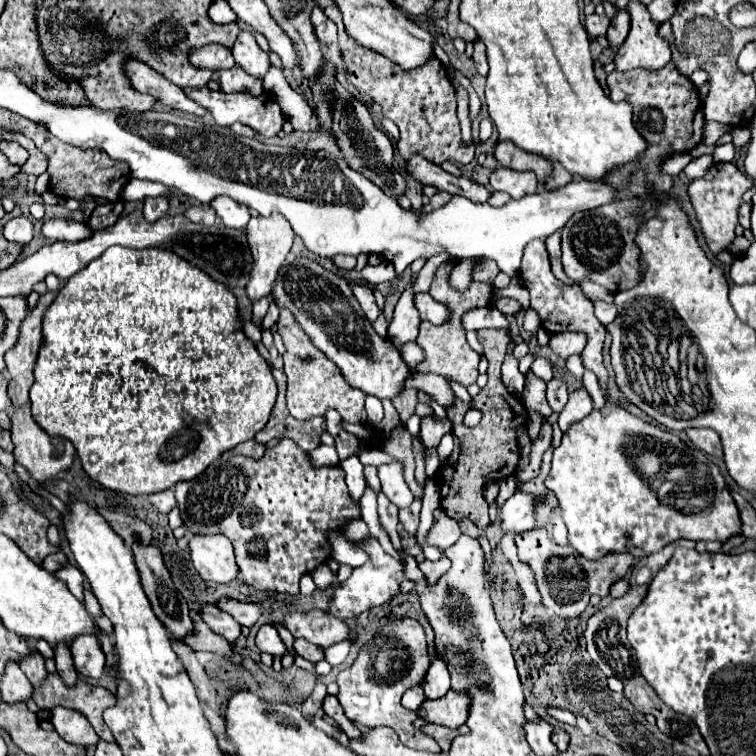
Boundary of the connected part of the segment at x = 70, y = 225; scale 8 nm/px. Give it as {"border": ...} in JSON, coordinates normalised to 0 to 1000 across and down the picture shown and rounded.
{"border":[[[61,290],[56,298],[56,311],[66,316],[77,316],[77,319],[108,319],[108,316],[116,316],[122,306],[106,292]]]}

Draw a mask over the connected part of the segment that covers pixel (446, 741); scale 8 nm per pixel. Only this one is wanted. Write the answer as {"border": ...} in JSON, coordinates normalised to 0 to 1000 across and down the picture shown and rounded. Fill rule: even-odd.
{"border":[[[566,956],[566,959],[561,959],[561,967],[569,970],[579,980],[579,985],[585,988],[585,993],[593,993],[595,991],[595,983],[606,972],[606,967],[622,967],[622,964],[616,959],[611,959],[608,964],[595,964],[595,962],[587,962],[587,959],[582,962],[582,959]]]}

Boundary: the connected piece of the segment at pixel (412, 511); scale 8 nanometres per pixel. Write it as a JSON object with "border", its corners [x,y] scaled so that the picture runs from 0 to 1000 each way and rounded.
{"border":[[[548,660],[540,673],[529,676],[529,689],[542,708],[550,708],[550,700],[553,700],[553,692],[556,692],[553,684],[556,684],[556,660]]]}

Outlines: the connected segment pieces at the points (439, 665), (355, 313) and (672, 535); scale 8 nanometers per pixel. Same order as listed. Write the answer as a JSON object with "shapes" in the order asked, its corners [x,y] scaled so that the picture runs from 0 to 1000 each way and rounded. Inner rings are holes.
{"shapes":[[[[574,869],[558,909],[561,909],[561,919],[566,925],[579,925],[595,911],[595,890],[593,890],[593,882],[585,869]]],[[[397,340],[394,345],[386,345],[370,356],[360,393],[370,409],[378,406],[389,414],[392,425],[407,440],[415,456],[429,464],[434,475],[444,478],[466,512],[500,528],[521,528],[534,517],[534,504],[542,496],[534,475],[516,448],[508,451],[495,438],[458,369],[429,356],[413,343]]],[[[802,533],[799,541],[783,544],[770,557],[759,560],[751,573],[746,573],[741,591],[733,594],[730,604],[730,620],[722,631],[722,644],[733,649],[733,655],[741,663],[743,681],[751,697],[751,718],[775,739],[794,739],[804,731],[833,731],[841,739],[857,737],[857,731],[868,731],[878,726],[881,721],[897,716],[897,713],[913,713],[913,716],[963,716],[971,708],[979,708],[979,679],[976,671],[966,655],[966,647],[952,626],[950,618],[944,618],[944,642],[918,642],[918,652],[910,652],[910,660],[905,660],[905,679],[892,673],[884,665],[876,665],[870,655],[862,649],[862,644],[844,628],[828,586],[831,573],[852,573],[864,581],[864,562],[828,544],[815,533]]]]}

